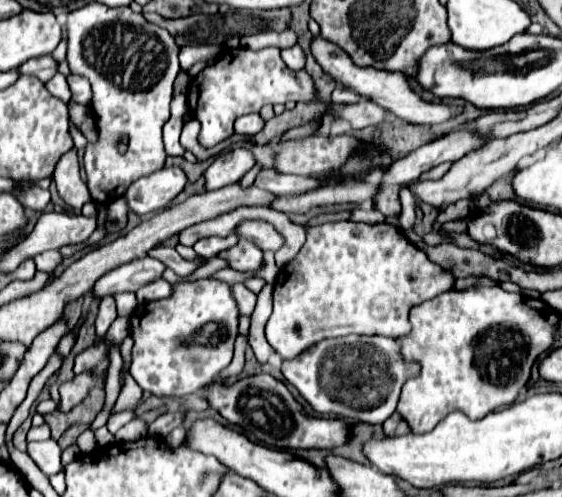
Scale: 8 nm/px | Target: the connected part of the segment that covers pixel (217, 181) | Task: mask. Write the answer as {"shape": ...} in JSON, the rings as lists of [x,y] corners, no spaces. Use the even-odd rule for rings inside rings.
{"shape":[[[237,145],[233,149],[225,149],[215,157],[215,161],[205,171],[205,187],[211,191],[237,183],[255,163],[257,161],[249,147]]]}

